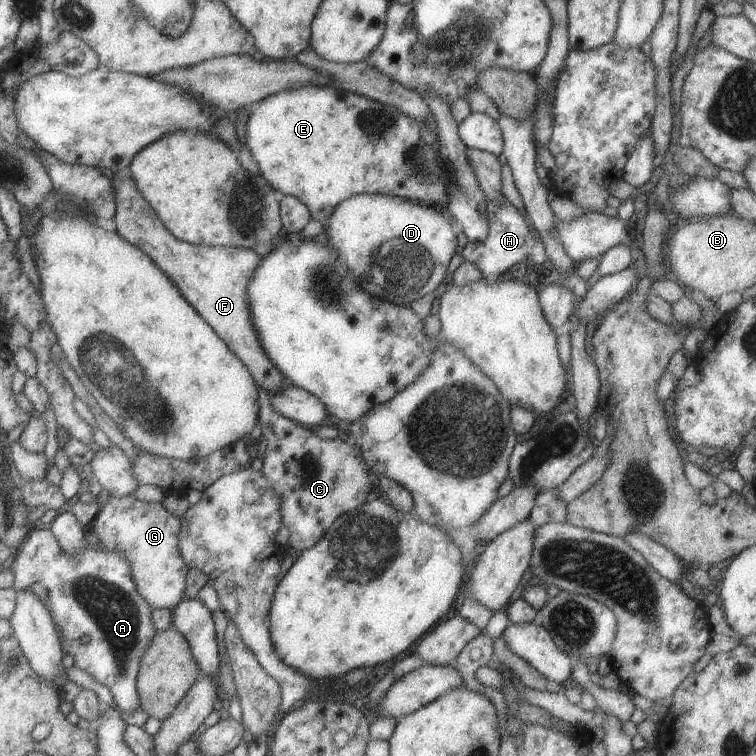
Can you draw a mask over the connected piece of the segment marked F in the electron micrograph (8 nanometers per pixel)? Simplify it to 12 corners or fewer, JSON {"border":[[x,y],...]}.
{"border":[[128,171],[117,233],[142,249],[271,396],[289,382],[255,331],[254,249],[177,239]]}

